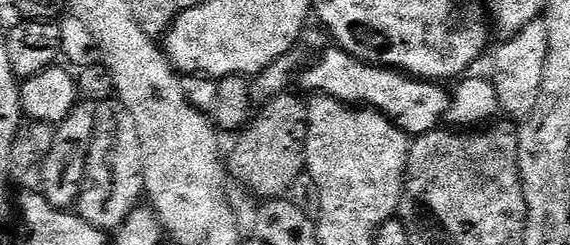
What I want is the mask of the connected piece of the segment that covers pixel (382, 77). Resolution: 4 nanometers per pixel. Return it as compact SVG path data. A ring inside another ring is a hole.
M330 49L302 71L301 82L303 78L304 88L312 90L312 95L336 98L349 106L378 110L408 136L427 134L446 119L452 95L443 91L446 89L440 83L413 78L410 74L362 61L344 49Z

